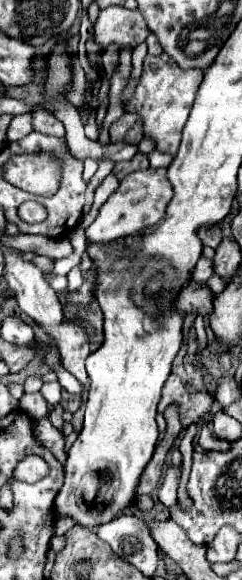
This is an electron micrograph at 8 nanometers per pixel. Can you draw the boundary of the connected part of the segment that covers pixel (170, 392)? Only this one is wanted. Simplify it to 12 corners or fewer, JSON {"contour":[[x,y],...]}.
{"contour":[[176,374],[164,384],[158,412],[176,404],[186,428],[204,420],[212,392],[182,384]]}

